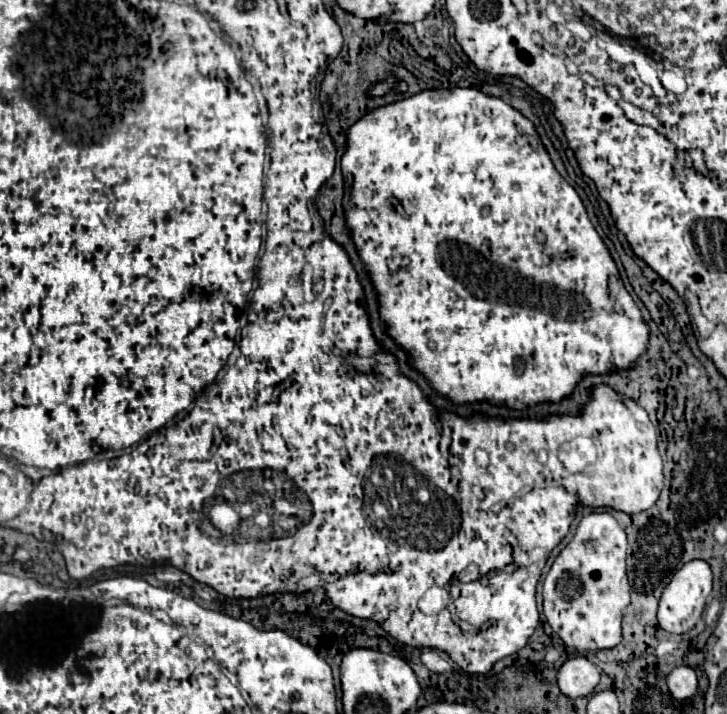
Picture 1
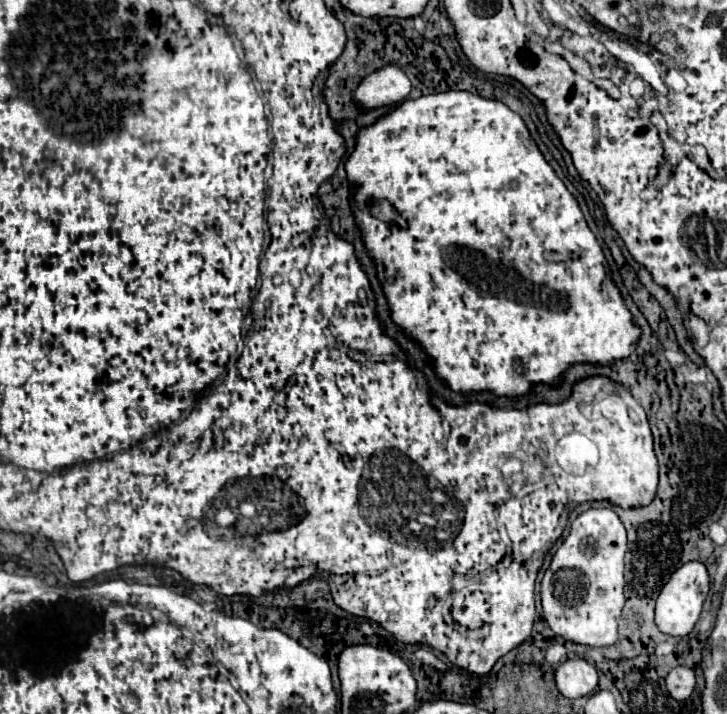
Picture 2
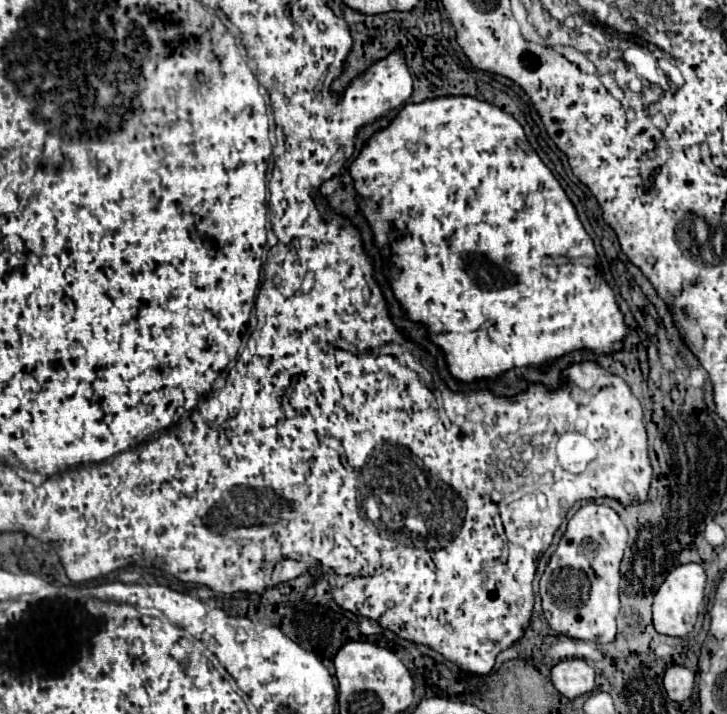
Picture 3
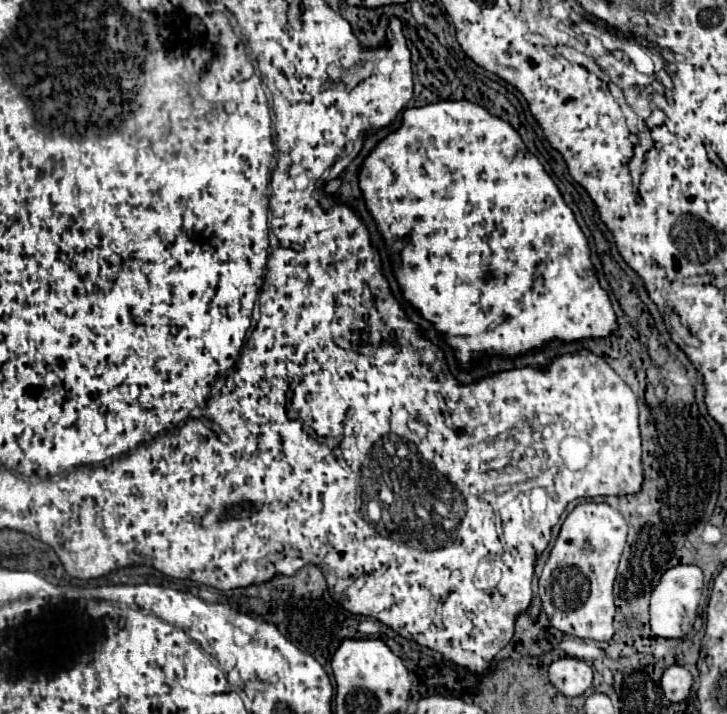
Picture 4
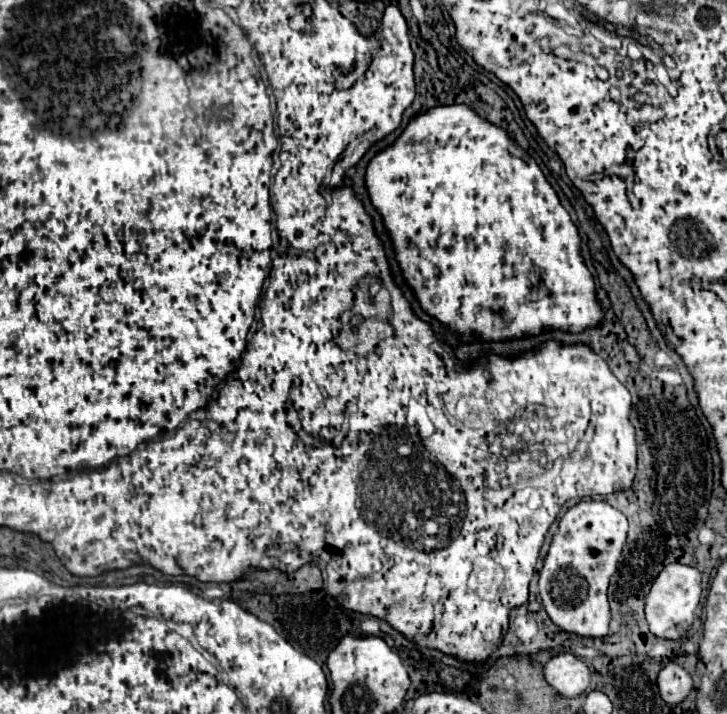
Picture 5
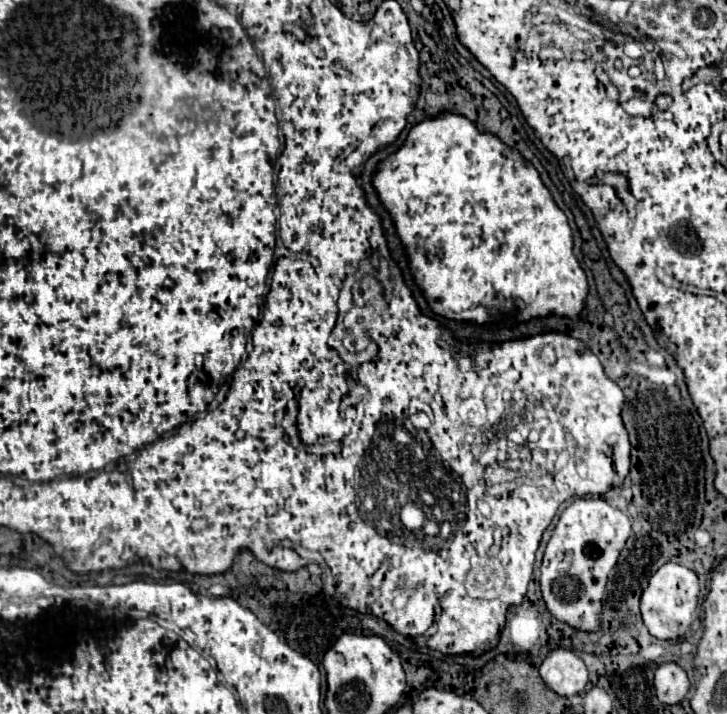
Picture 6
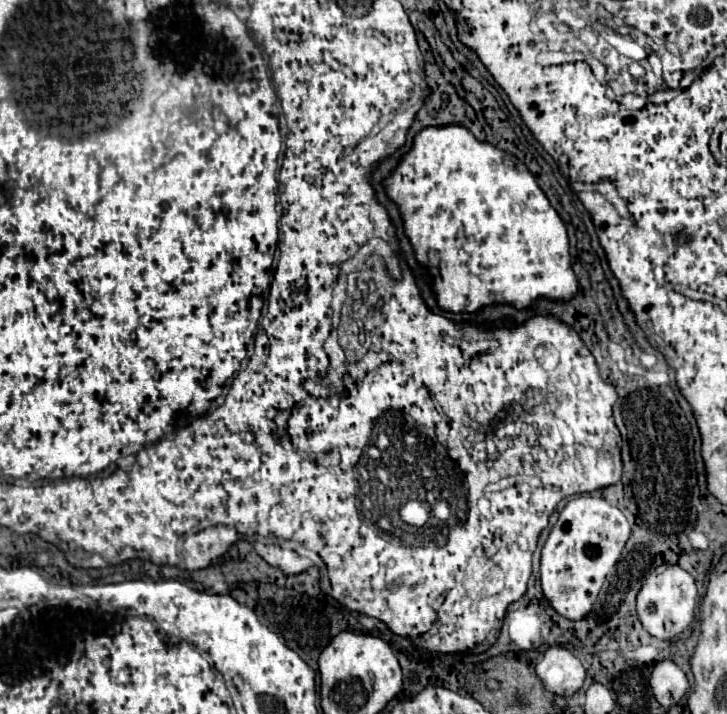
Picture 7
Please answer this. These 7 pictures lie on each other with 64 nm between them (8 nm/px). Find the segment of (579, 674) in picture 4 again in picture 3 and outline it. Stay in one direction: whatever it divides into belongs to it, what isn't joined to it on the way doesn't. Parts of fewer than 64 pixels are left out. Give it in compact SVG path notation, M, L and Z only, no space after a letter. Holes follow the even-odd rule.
M568 658L552 668L552 684L566 698L578 698L592 692L596 684L596 672L582 658Z

